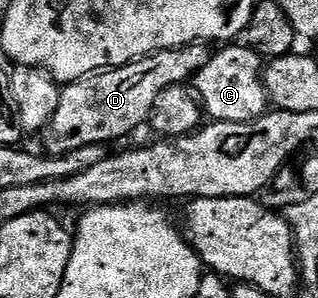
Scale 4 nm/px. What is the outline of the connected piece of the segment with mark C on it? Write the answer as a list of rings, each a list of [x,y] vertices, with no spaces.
[[[228,43],[217,48],[210,63],[206,63],[206,67],[196,73],[194,92],[212,121],[250,123],[270,109],[268,92],[264,86],[262,58],[246,43]]]

